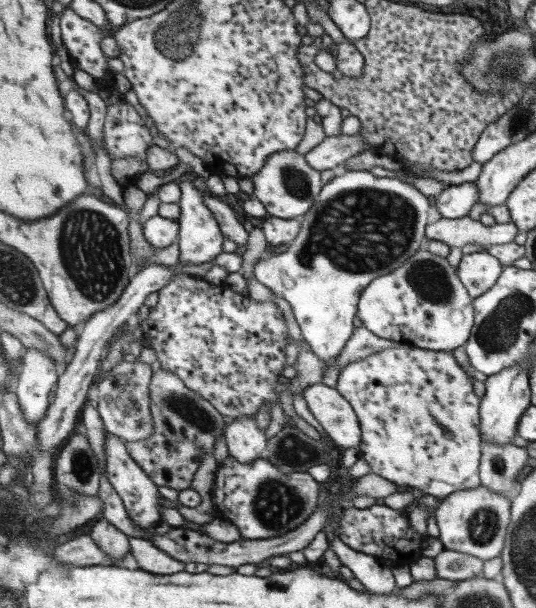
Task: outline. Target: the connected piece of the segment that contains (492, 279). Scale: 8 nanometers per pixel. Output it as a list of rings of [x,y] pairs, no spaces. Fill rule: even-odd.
[[[487,251],[463,256],[458,267],[460,280],[474,300],[495,287],[504,269],[500,259]]]

